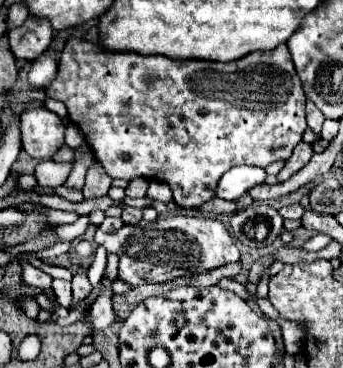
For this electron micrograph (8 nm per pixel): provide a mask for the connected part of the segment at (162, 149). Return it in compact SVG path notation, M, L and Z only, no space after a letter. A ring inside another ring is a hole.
M83 25L73 29L73 35L69 37L69 41L65 43L63 51L61 51L61 61L59 61L59 75L57 81L53 81L53 85L49 89L45 89L45 93L51 99L63 101L67 111L69 111L69 121L79 125L87 135L85 143L93 149L95 159L105 167L105 171L113 177L113 179L127 179L133 181L137 177L149 179L149 181L161 181L167 183L173 191L173 201L181 207L181 209L199 209L203 203L211 201L215 197L215 189L217 183L221 179L221 175L231 169L233 165L257 165L257 167L267 167L273 161L279 159L289 159L293 149L297 147L297 143L301 143L303 131L307 129L307 121L305 121L305 93L301 87L301 81L295 73L291 55L287 45L279 45L273 51L255 51L249 53L233 63L217 63L217 61L203 61L203 59L171 59L165 55L139 55L139 53L117 53L117 51L109 51L103 49L97 43L89 43L83 39L83 35L87 33L87 29ZM123 155L129 155L129 161L123 159Z

